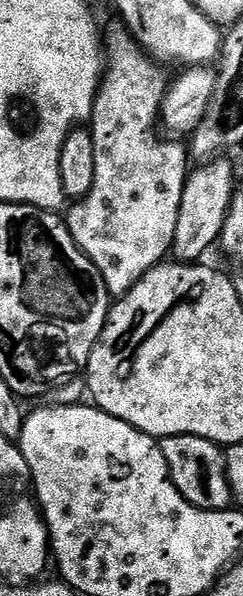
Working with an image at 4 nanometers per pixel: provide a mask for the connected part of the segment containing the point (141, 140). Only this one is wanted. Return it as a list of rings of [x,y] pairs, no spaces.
[[[127,28],[107,30],[106,33],[106,68],[104,75],[100,79],[100,90],[96,92],[96,102],[92,108],[92,116],[90,118],[90,132],[94,139],[94,187],[90,187],[90,191],[85,197],[79,198],[75,202],[76,205],[72,210],[69,208],[66,213],[68,222],[68,230],[74,240],[76,246],[89,257],[94,263],[94,267],[98,267],[98,271],[102,275],[102,279],[108,288],[109,298],[119,299],[127,295],[132,288],[152,270],[155,265],[161,264],[171,254],[172,244],[174,243],[174,231],[178,231],[178,215],[182,207],[182,191],[184,184],[188,181],[190,172],[190,153],[187,148],[184,149],[179,140],[165,139],[163,136],[156,137],[156,133],[152,128],[157,128],[160,120],[160,108],[164,102],[164,97],[168,94],[168,86],[170,77],[167,77],[165,66],[157,63],[140,48],[140,44],[136,42],[136,38],[128,32]]]

